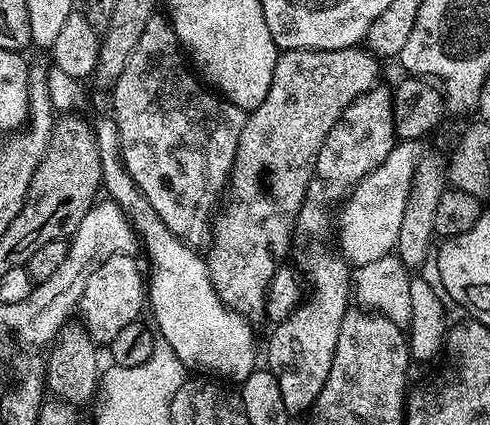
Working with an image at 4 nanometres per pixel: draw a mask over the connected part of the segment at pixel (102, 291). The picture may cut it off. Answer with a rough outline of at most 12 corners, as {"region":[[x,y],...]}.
{"region":[[135,256],[88,273],[79,307],[94,343],[108,344],[145,308]]}

